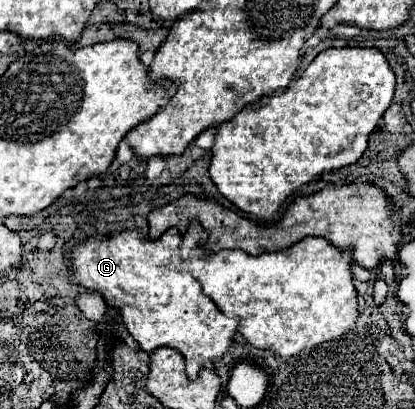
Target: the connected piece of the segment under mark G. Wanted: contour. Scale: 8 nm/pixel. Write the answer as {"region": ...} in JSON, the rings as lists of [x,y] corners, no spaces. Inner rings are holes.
{"region":[[[170,227],[156,241],[144,239],[138,231],[124,231],[112,239],[94,237],[74,247],[70,275],[78,285],[100,291],[104,301],[120,311],[128,333],[138,341],[142,351],[152,353],[158,347],[172,347],[180,351],[186,359],[186,373],[190,379],[194,379],[206,367],[208,361],[220,359],[228,351],[228,347],[234,343],[240,317],[226,317],[222,311],[216,309],[210,297],[202,293],[200,283],[192,277],[186,261],[180,257],[180,249],[178,249],[180,243],[182,243],[182,235],[176,227]]]}

